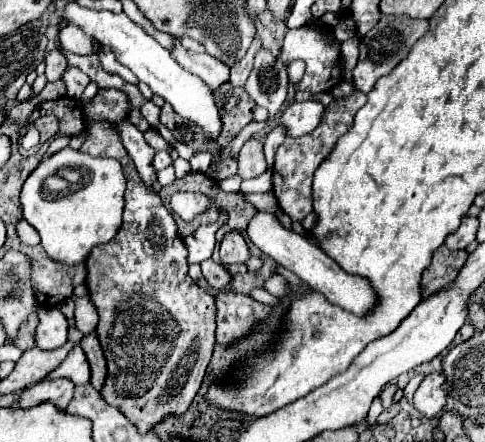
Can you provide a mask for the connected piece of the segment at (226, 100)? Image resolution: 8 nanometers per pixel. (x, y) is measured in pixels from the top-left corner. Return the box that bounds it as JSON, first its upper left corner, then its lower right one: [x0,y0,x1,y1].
[212,82,254,162]

